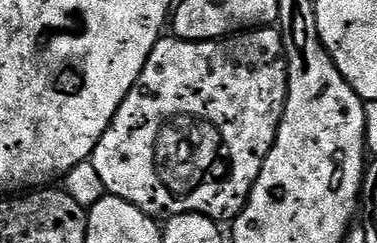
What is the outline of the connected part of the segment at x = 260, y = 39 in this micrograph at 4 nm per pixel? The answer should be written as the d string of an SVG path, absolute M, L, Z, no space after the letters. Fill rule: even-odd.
M268 26L244 30L222 40L159 39L157 46L153 46L153 54L149 54L133 90L129 90L129 94L125 98L125 102L121 102L113 122L97 142L90 161L96 167L98 177L101 178L101 182L104 183L106 191L110 195L137 206L148 216L170 218L186 212L196 212L216 222L224 222L223 220L231 222L247 205L249 194L261 174L261 166L265 162L269 150L275 145L275 139L279 133L279 123L283 121L283 107L286 101L287 55L283 45L283 33L279 31L278 27Z

